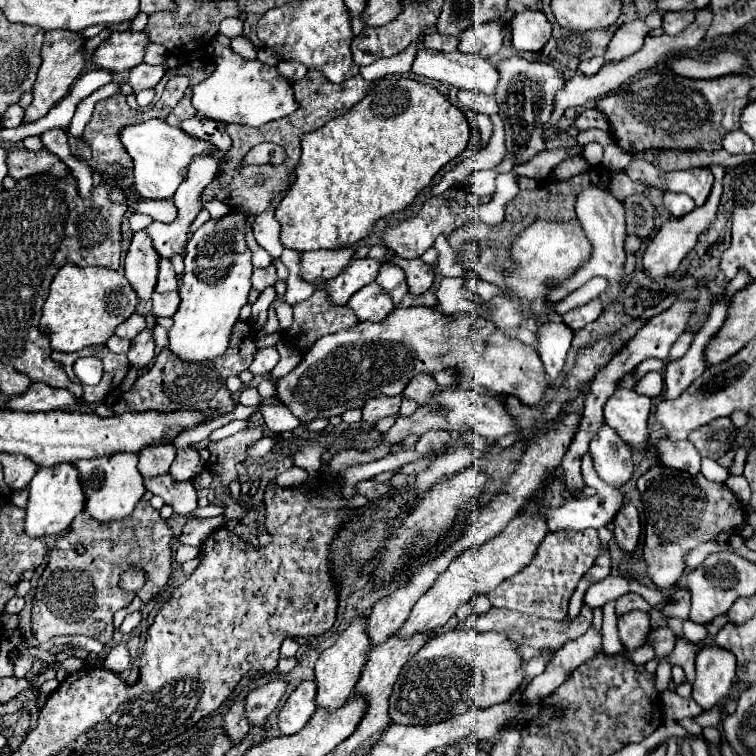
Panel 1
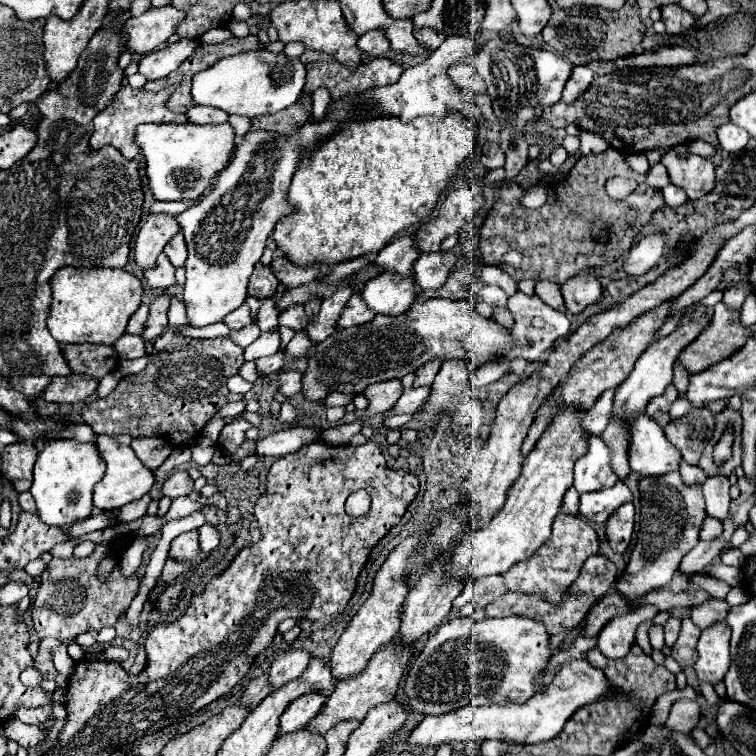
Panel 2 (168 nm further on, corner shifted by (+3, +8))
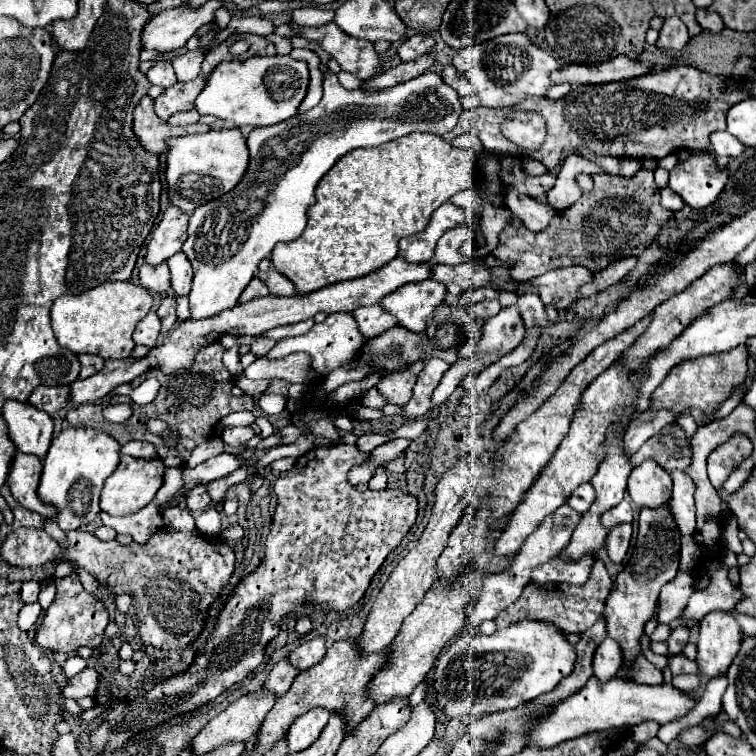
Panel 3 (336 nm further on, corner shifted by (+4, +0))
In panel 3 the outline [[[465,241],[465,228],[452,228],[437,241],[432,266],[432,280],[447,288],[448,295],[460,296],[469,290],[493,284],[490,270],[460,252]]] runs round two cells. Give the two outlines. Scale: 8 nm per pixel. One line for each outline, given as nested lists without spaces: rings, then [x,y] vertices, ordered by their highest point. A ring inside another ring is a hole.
[[[452,228],[437,241],[433,262],[447,265],[464,264],[469,257],[460,252],[465,241],[465,228]]]
[[[474,260],[464,264],[447,265],[434,262],[432,280],[440,282],[447,288],[448,295],[460,296],[469,290],[488,287],[493,284],[487,265],[476,263]]]

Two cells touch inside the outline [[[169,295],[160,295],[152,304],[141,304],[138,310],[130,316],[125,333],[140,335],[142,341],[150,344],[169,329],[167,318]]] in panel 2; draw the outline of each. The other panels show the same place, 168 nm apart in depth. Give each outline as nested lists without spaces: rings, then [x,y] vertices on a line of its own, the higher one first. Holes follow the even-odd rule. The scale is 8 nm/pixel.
[[[160,295],[152,304],[149,305],[149,316],[145,323],[140,338],[142,341],[150,344],[164,334],[165,330],[169,329],[167,318],[169,308],[169,295]]]
[[[141,304],[138,307],[138,310],[136,310],[136,312],[130,316],[130,319],[128,319],[125,333],[140,335],[140,333],[143,331],[143,328],[145,328],[145,323],[147,322],[148,316],[149,306]]]

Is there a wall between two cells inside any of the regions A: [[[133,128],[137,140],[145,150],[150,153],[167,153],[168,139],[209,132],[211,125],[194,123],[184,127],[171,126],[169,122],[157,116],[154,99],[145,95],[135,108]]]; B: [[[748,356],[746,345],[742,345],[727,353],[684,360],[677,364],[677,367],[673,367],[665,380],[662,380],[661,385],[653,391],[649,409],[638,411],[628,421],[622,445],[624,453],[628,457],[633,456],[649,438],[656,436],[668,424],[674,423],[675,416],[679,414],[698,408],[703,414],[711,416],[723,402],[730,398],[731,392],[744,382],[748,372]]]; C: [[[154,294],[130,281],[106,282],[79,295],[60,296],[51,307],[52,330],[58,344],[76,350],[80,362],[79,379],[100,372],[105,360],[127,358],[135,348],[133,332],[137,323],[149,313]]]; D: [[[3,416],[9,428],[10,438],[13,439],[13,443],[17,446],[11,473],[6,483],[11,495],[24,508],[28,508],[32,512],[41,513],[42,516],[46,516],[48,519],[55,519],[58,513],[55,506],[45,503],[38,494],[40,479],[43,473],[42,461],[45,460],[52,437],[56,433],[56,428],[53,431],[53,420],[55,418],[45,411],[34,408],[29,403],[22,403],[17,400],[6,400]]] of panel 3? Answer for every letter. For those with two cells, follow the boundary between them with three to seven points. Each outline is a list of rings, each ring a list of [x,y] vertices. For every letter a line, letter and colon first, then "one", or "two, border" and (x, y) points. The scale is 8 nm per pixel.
A: one
B: two, border (647, 409), (665, 409), (674, 417)
C: two, border (77, 354), (92, 353), (105, 359)
D: two, border (16, 451), (20, 450), (24, 453), (35, 455), (42, 460)

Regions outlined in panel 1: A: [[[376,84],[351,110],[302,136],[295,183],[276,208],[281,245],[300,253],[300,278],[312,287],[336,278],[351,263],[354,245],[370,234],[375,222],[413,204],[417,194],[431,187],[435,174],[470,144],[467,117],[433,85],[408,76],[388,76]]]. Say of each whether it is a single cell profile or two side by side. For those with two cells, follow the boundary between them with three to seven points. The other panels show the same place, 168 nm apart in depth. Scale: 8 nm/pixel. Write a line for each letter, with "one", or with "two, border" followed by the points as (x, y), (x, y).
A: two, border (353, 247), (312, 249), (300, 253)

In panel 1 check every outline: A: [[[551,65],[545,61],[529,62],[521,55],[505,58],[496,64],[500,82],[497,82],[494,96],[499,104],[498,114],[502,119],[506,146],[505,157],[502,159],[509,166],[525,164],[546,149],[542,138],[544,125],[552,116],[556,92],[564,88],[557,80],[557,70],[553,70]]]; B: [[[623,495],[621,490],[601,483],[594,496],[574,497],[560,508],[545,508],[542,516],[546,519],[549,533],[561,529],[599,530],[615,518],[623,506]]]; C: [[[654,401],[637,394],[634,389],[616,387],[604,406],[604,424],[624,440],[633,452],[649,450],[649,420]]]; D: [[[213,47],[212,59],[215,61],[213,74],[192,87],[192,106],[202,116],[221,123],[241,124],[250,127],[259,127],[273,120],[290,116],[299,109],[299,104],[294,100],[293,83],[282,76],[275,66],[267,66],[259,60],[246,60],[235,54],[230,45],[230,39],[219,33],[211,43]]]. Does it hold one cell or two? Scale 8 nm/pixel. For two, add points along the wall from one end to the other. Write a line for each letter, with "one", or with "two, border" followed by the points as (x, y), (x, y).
A: one
B: one
C: one
D: one

